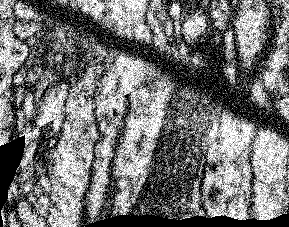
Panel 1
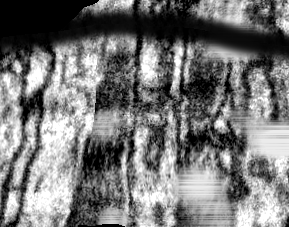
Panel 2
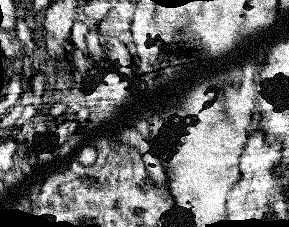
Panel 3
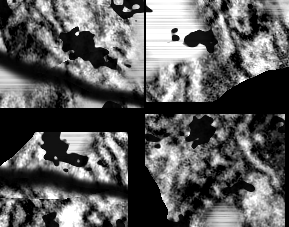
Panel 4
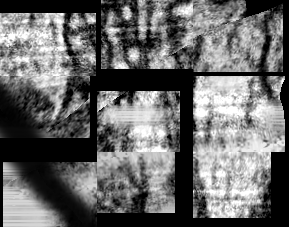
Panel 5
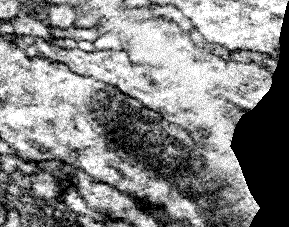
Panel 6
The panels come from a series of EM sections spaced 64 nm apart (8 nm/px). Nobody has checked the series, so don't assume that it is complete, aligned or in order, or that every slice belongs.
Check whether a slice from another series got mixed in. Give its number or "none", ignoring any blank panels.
none

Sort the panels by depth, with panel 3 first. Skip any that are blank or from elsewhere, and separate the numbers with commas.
3, 5, 4, 6, 1, 2

